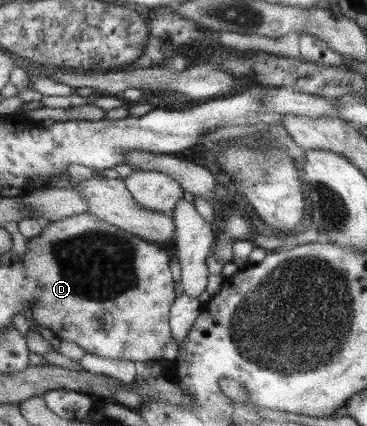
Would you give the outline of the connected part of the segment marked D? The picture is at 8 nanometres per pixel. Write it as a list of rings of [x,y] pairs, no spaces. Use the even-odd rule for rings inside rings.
[[[83,212],[71,216],[64,217],[62,220],[51,222],[43,229],[39,236],[27,239],[28,251],[23,258],[23,265],[28,279],[36,281],[40,286],[40,293],[35,297],[33,317],[36,322],[51,329],[61,341],[75,342],[80,348],[83,348],[87,353],[94,353],[99,357],[109,359],[129,359],[129,361],[144,361],[158,363],[163,360],[163,349],[165,345],[172,340],[172,333],[169,325],[170,308],[175,302],[177,295],[174,291],[176,282],[173,280],[171,273],[171,257],[159,248],[157,244],[149,242],[138,235],[125,231],[120,227],[111,225],[106,221],[101,220],[91,212]]]

